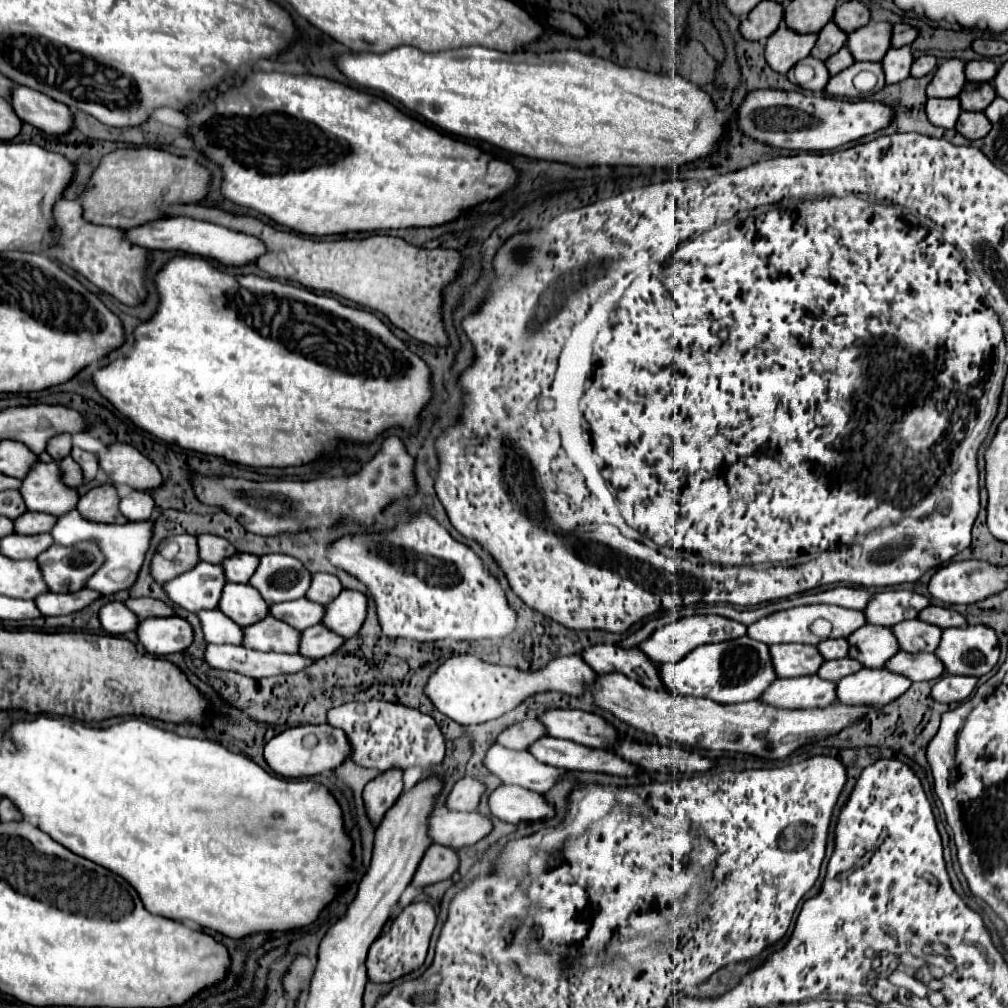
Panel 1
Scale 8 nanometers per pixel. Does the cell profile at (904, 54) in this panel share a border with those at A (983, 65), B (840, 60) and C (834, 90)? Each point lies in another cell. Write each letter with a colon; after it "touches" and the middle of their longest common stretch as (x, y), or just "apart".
A: apart
B: apart
C: touches (882, 72)

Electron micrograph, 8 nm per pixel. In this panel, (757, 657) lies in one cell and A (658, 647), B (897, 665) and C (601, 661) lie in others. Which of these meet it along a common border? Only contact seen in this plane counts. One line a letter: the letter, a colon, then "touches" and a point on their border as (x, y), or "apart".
A: touches (699, 645)
B: apart
C: touches (659, 676)

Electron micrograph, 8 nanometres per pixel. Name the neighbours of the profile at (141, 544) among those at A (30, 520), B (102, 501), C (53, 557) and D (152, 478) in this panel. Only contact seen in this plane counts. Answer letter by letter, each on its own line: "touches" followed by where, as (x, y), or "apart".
A: touches (52, 524)
B: touches (98, 521)
C: touches (92, 545)
D: apart

